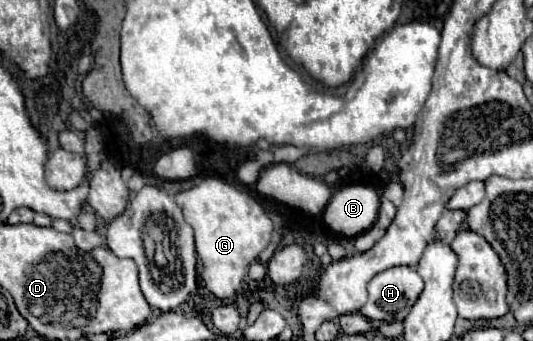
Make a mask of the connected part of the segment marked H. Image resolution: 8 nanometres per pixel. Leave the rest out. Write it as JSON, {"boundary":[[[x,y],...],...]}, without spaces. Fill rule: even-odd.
{"boundary":[[[409,266],[379,272],[367,286],[369,300],[361,314],[379,322],[403,322],[423,290],[421,276]]]}

